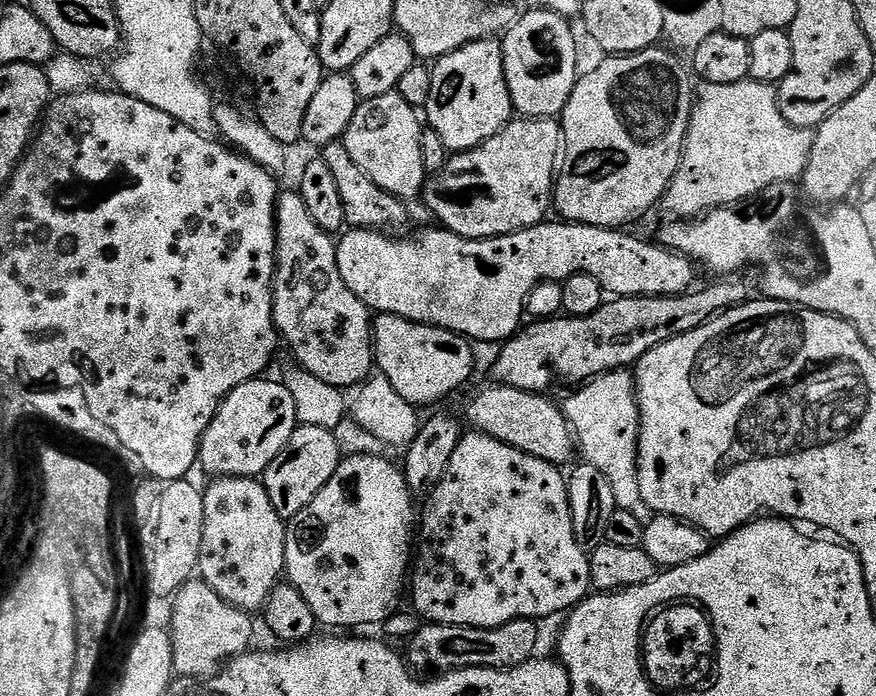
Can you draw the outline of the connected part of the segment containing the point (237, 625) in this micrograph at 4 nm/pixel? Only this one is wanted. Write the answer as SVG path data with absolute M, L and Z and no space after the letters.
M189 580L180 587L171 604L172 666L177 677L205 680L216 676L228 661L243 656L253 647L253 617L222 599L206 581Z

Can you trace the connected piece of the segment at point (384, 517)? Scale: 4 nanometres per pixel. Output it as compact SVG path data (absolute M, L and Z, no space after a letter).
M383 455L379 456L346 456L343 457L334 470L334 478L318 490L318 498L302 510L293 520L286 524L286 554L284 555L284 567L286 569L287 579L292 587L302 594L302 598L314 610L317 621L321 625L329 624L332 630L348 630L344 628L360 628L363 624L380 624L383 620L388 620L392 616L392 611L400 604L400 595L406 592L406 577L410 572L410 557L414 552L414 516L412 520L412 500L414 493L408 488L407 478L399 467L396 468L390 461L384 460Z

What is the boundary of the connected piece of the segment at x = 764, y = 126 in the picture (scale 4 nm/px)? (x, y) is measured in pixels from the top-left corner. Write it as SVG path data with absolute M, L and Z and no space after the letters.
M749 78L733 84L709 84L706 91L708 100L697 99L692 105L684 153L670 186L664 192L662 208L672 218L699 218L717 208L751 201L748 200L751 196L766 191L771 184L799 181L810 158L813 133L807 128L795 128L782 116L777 89L773 85Z

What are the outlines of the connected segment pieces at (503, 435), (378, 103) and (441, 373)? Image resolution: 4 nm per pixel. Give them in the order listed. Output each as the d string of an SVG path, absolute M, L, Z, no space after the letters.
M492 382L472 400L468 416L473 420L475 431L492 436L500 443L533 455L547 464L564 466L574 456L574 437L561 405L547 400L547 395L538 392L523 392L499 382Z
M397 91L390 94L382 94L382 98L370 98L360 100L356 105L356 113L350 122L350 126L342 137L342 143L350 154L354 162L364 173L371 178L379 188L386 190L392 196L397 196L399 200L411 202L412 199L419 197L423 193L426 183L426 171L423 166L422 154L422 125L418 117L417 109L411 108Z
M380 314L372 326L374 364L394 390L415 406L436 404L456 392L472 376L472 348L459 331L415 324L401 316Z

